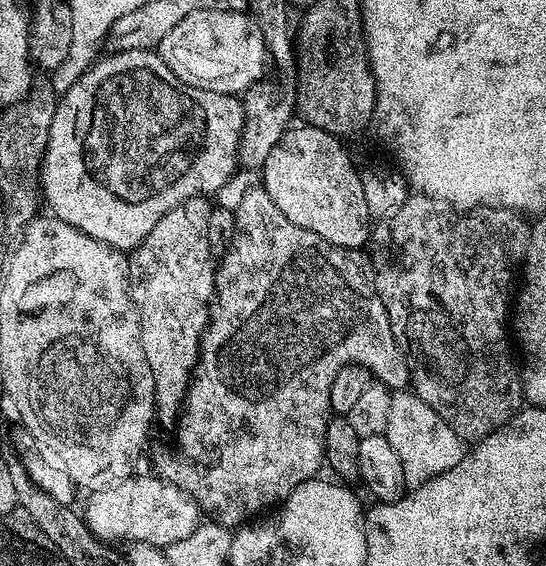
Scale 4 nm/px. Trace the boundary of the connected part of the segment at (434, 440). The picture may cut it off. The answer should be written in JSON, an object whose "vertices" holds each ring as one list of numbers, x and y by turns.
{"vertices":[[411,389,397,390,390,400,390,420,386,424,384,434,390,440,394,452,402,460,405,481,409,487,421,486,426,480,454,468,458,460,466,453,466,443]]}

